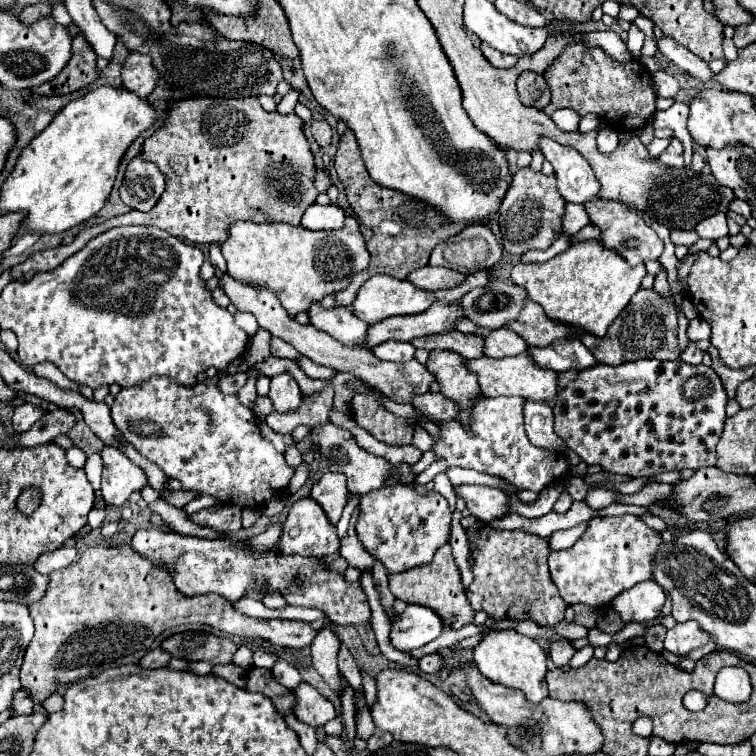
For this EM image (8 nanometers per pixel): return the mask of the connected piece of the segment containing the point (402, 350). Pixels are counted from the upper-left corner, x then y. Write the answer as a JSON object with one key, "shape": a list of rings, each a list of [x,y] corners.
{"shape":[[[389,340],[371,350],[379,360],[389,360],[389,362],[409,362],[413,360],[415,346],[411,342],[397,342]]]}

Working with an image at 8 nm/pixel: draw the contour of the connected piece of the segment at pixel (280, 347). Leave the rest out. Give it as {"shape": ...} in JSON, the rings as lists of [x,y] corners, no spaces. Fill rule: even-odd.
{"shape":[[[271,338],[271,354],[277,358],[289,358],[293,362],[297,362],[301,356],[297,354],[297,350],[293,350],[285,340],[281,338]]]}

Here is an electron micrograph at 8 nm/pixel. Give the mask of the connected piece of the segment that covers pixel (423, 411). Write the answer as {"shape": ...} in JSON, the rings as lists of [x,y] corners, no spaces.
{"shape":[[[427,392],[427,394],[415,396],[413,406],[415,406],[415,410],[417,410],[421,416],[425,416],[425,418],[431,420],[431,422],[433,422],[433,420],[453,420],[453,418],[457,418],[457,414],[459,414],[457,404],[451,402],[451,400],[447,400],[447,398],[443,398],[443,394],[439,396],[439,394]]]}

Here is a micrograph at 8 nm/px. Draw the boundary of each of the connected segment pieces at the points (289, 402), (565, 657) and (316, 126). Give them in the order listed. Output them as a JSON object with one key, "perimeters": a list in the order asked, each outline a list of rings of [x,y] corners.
{"perimeters":[[[[281,372],[273,376],[269,398],[273,400],[273,406],[277,408],[277,412],[295,410],[301,404],[301,392],[295,378],[289,372]]],[[[555,640],[549,646],[549,658],[559,668],[565,668],[573,654],[575,654],[575,648],[569,644],[569,640]]],[[[313,120],[311,122],[311,132],[313,132],[313,138],[317,140],[319,146],[327,148],[331,144],[331,126],[325,120],[321,120],[321,122]]]]}

